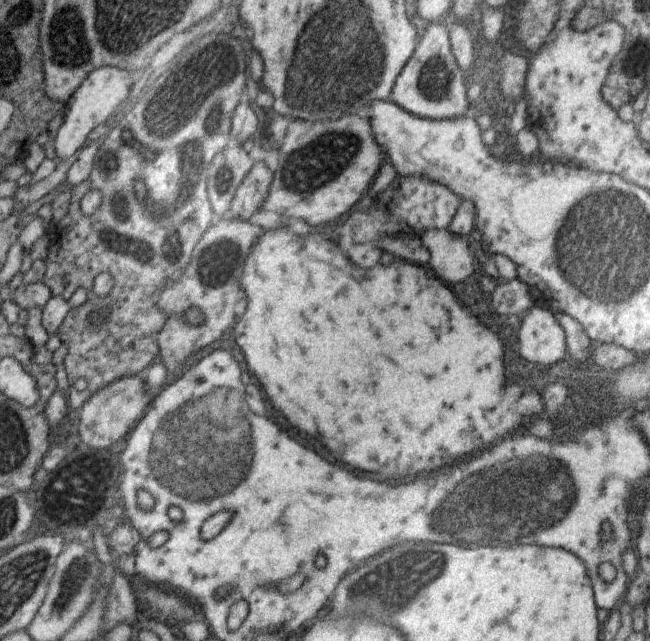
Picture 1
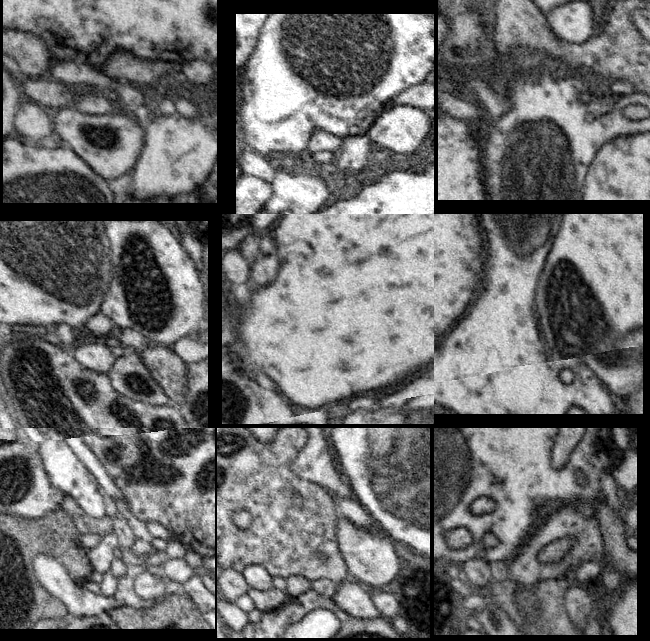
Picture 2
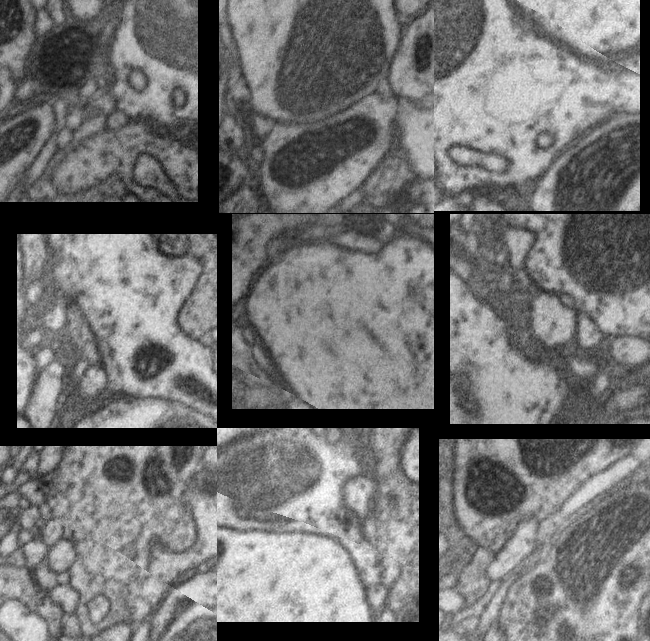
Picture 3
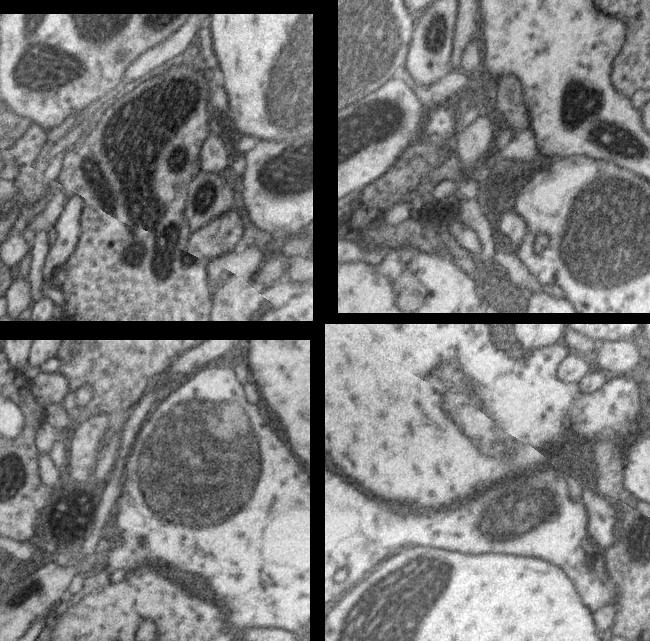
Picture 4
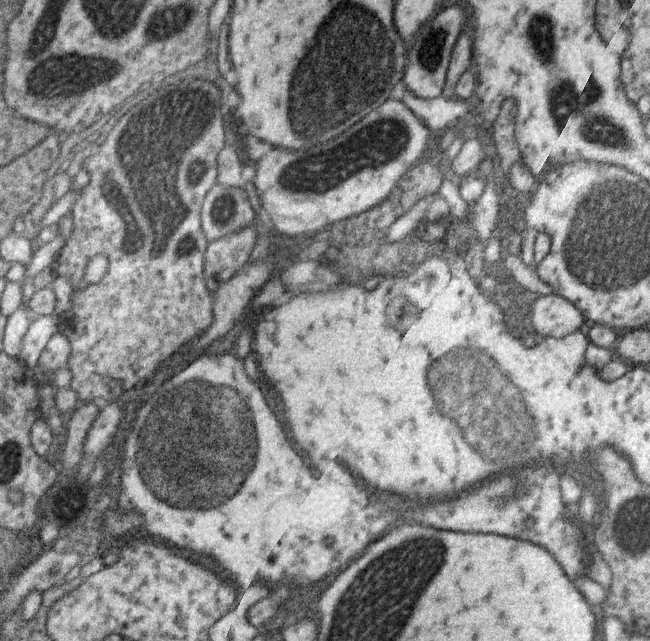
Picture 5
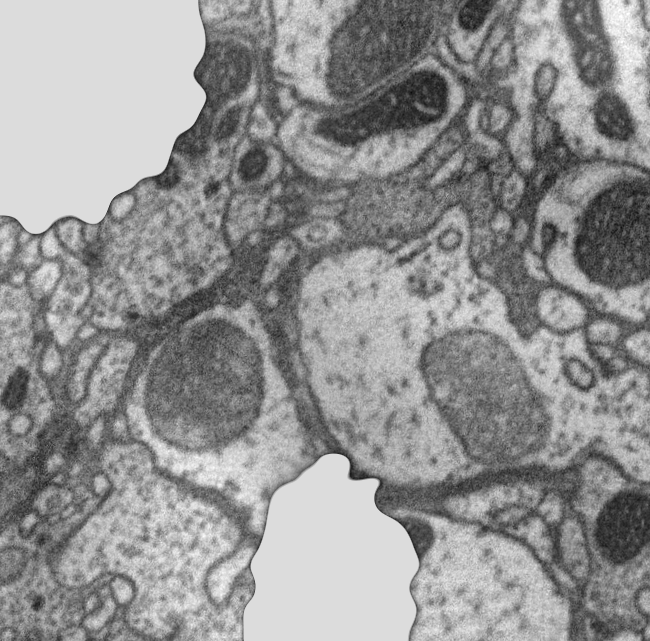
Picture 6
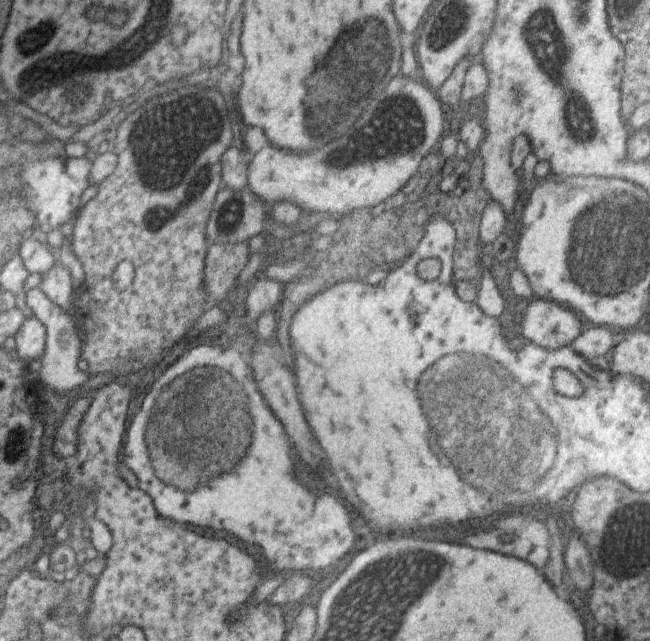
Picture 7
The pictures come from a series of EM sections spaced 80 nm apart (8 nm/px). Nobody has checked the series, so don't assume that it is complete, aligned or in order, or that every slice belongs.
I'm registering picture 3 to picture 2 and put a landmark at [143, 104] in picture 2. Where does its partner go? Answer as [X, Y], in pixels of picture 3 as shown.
[48, 329]

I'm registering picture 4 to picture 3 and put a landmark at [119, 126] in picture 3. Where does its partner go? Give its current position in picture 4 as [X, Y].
[123, 585]

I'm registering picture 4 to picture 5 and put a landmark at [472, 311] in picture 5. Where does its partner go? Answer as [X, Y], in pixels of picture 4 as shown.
[467, 308]

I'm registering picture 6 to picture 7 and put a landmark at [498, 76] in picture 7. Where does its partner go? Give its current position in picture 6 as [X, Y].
[529, 56]

